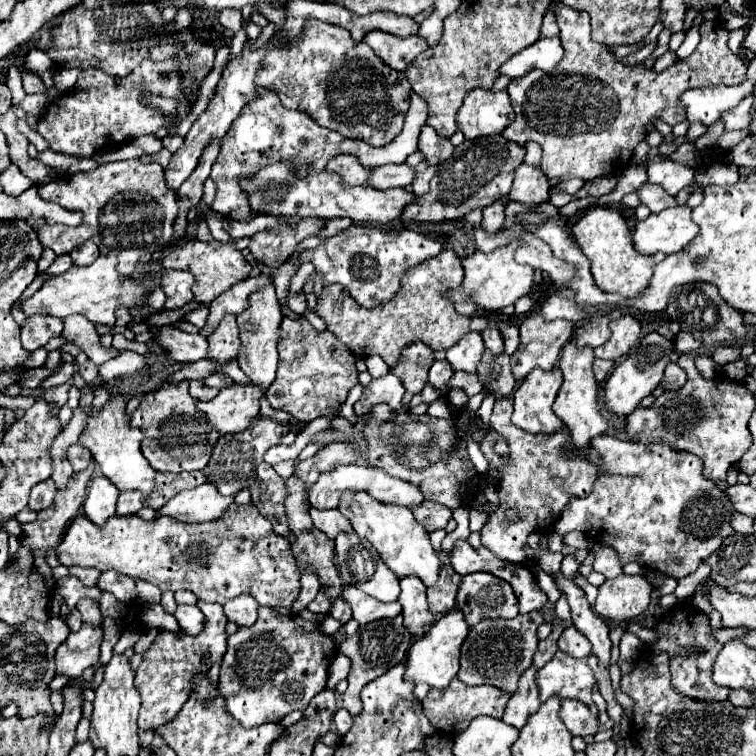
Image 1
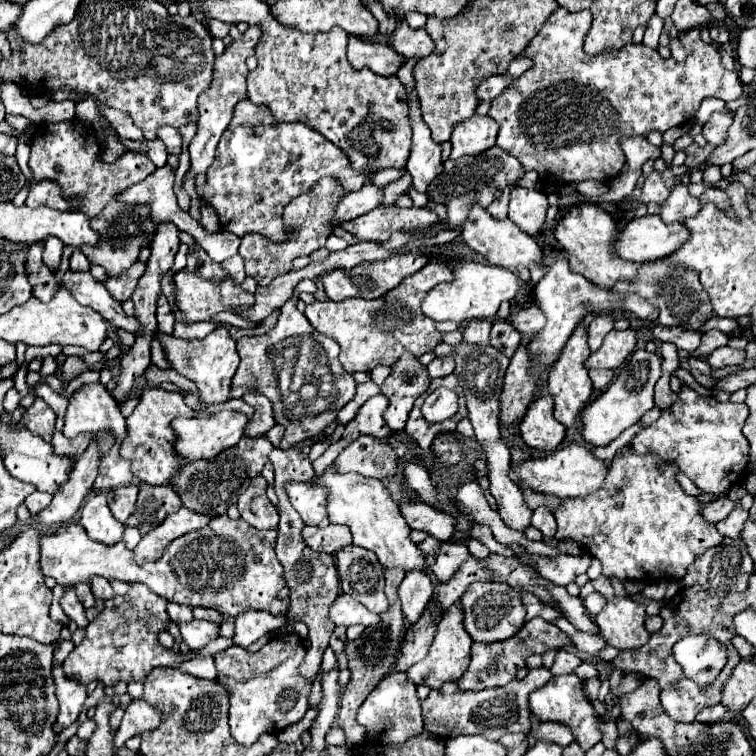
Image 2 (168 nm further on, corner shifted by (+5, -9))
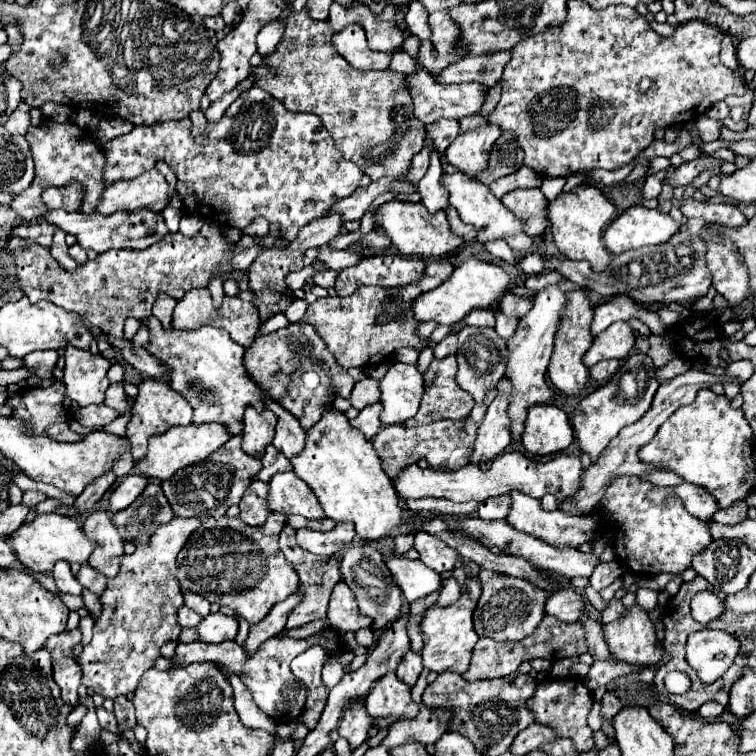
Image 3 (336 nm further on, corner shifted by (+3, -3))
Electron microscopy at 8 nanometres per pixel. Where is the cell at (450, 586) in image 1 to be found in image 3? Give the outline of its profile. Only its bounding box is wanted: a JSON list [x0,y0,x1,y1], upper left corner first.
[396,652,424,686]

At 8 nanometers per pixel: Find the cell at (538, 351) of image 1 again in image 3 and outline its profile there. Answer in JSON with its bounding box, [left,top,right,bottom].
[470,378,512,466]

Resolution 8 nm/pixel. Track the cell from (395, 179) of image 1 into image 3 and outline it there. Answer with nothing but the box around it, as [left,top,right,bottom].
[288,214,342,250]

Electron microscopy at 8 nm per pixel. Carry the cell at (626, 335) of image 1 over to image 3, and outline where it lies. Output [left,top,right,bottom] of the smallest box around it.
[582,322,636,368]

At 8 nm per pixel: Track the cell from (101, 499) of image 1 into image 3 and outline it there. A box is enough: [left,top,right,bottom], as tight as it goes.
[84,512,124,578]

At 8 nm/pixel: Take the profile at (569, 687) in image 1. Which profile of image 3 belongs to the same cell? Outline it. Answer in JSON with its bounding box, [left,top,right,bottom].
[528,678,594,750]

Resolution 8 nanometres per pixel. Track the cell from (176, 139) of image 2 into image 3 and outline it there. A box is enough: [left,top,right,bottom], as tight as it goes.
[104,86,362,240]

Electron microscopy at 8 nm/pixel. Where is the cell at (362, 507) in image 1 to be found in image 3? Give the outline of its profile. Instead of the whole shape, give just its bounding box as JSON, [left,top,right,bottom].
[290,406,402,540]

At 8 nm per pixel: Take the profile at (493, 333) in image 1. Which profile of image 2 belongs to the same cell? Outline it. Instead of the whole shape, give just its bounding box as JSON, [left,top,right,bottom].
[464,320,492,346]

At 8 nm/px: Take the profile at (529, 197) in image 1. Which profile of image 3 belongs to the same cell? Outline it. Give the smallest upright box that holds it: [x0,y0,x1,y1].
[502,188,548,236]

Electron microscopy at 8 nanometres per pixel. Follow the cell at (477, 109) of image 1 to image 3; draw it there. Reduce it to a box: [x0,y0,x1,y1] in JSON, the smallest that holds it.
[446,124,502,178]

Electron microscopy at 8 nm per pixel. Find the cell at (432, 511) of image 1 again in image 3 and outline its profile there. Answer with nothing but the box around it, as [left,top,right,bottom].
[478,496,510,520]

